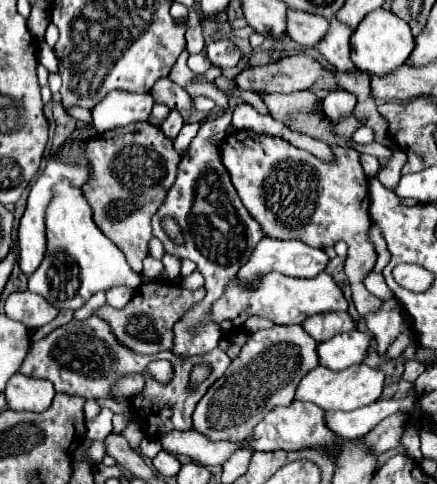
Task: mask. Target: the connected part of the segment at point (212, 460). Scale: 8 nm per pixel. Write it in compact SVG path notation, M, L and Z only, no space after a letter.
M195 430L173 431L161 438L163 450L169 450L177 456L189 456L191 460L203 466L221 466L247 442L213 442Z

